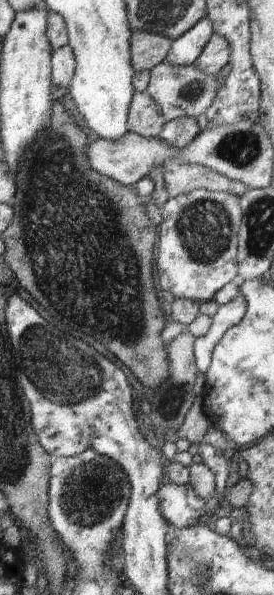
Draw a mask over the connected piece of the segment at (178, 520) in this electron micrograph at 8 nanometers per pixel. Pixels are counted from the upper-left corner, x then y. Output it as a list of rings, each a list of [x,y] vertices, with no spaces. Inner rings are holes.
[[[174,481],[162,484],[159,491],[160,511],[172,528],[184,529],[188,525],[199,523],[205,503],[190,484],[178,484]]]

